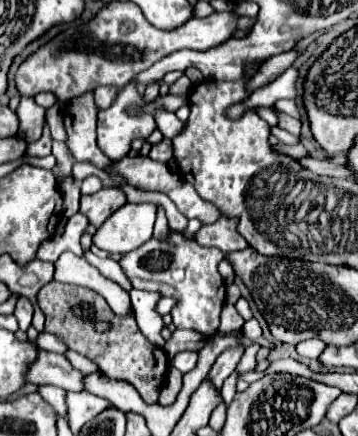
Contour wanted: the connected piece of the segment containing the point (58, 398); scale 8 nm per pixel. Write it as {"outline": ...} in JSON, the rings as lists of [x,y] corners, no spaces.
{"outline":[[[40,385],[38,387],[38,393],[46,399],[46,403],[50,403],[54,407],[54,411],[58,415],[62,415],[67,420],[67,407],[66,401],[64,401],[64,391],[58,389],[58,387],[44,387]]]}

